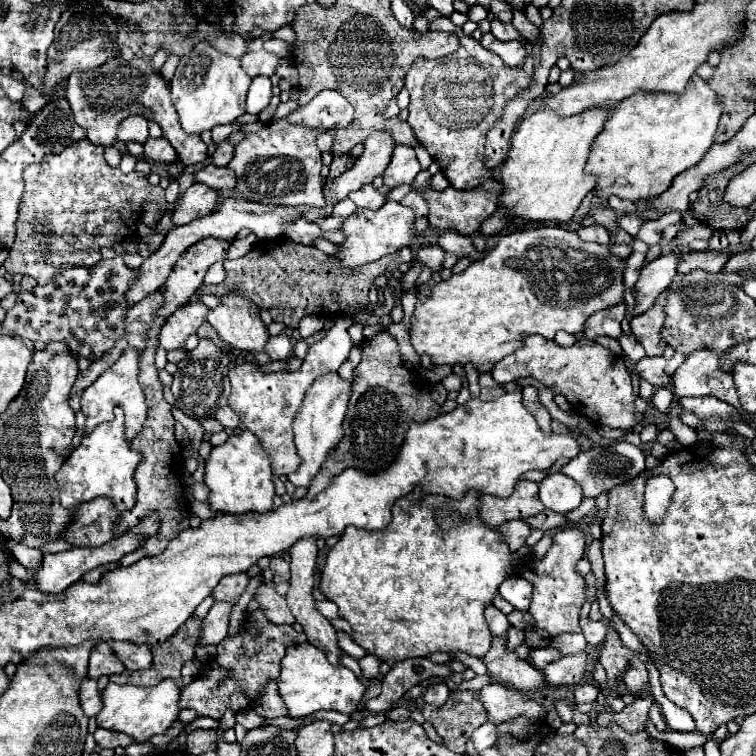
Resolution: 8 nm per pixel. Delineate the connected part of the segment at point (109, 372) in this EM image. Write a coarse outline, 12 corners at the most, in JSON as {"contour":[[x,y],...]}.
{"contour":[[129,348],[81,396],[85,432],[125,410],[127,438],[145,422],[141,352]]}

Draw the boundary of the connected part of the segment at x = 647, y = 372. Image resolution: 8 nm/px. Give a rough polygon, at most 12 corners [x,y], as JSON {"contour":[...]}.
{"contour":[[641,358],[637,372],[653,386],[669,386],[667,358]]}

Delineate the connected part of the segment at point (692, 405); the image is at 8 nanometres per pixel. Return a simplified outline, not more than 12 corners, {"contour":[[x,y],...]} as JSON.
{"contour":[[713,396],[681,398],[681,408],[703,418],[739,416],[737,410]]}

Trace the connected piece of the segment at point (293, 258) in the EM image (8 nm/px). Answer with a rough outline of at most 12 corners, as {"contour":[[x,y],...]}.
{"contour":[[263,240],[225,260],[221,284],[295,328],[369,306],[411,248],[349,270],[315,246]]}

